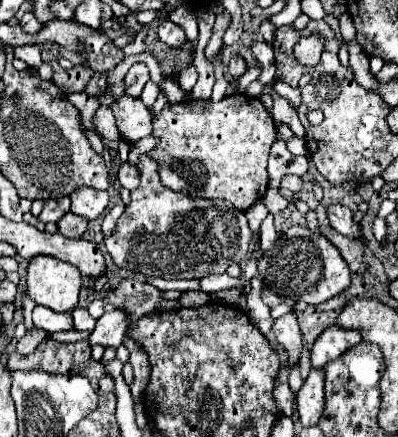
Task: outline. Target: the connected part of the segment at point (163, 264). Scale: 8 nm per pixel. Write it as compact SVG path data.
M141 156L139 172L141 172L139 188L131 192L131 202L125 206L125 212L121 214L113 236L105 238L107 252L111 254L113 262L119 268L125 268L135 274L143 274L145 278L161 276L165 280L173 280L173 278L199 280L211 274L223 274L233 262L243 262L249 244L253 240L253 234L249 230L243 212L235 210L227 200L191 200L183 194L175 194L173 190L167 190L159 182L157 162L151 160L149 156Z

